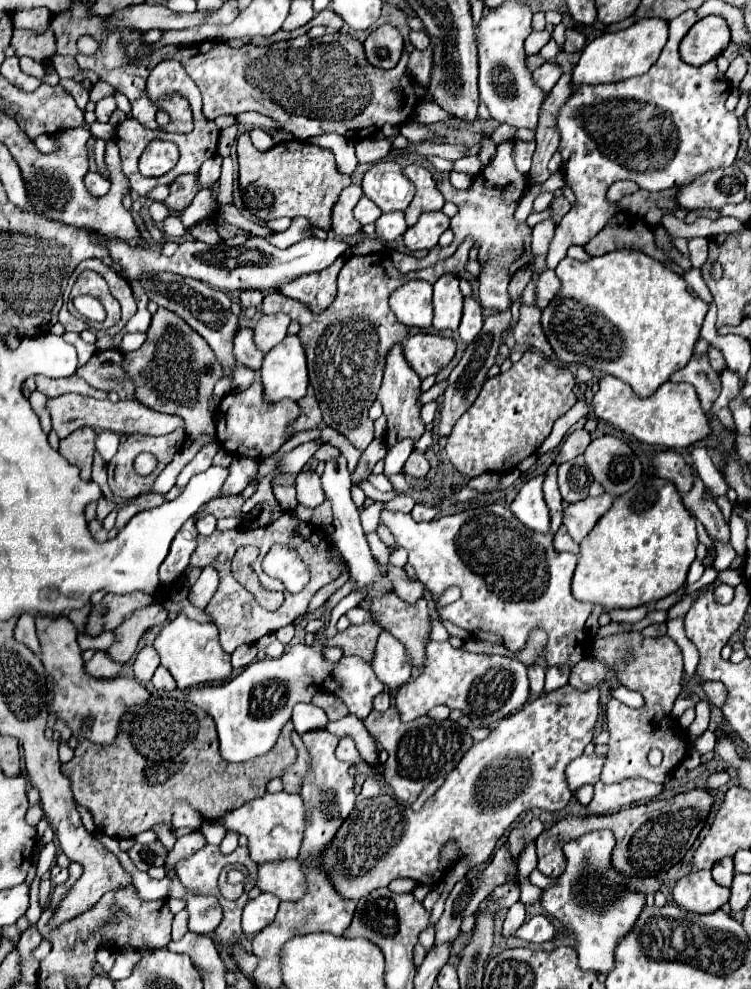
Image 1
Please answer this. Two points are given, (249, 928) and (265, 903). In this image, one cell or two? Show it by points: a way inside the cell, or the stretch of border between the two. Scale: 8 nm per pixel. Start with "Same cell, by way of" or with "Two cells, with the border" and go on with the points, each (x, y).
Same cell, by way of (254, 913)

